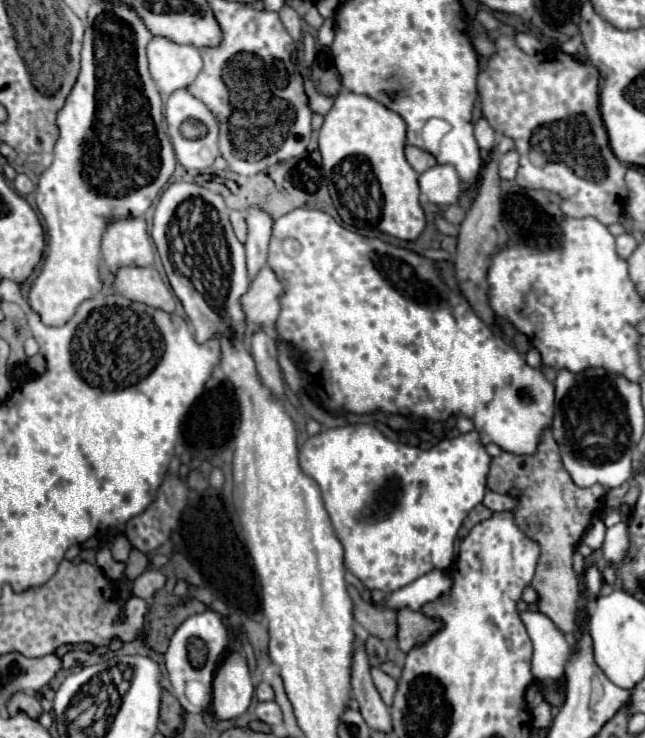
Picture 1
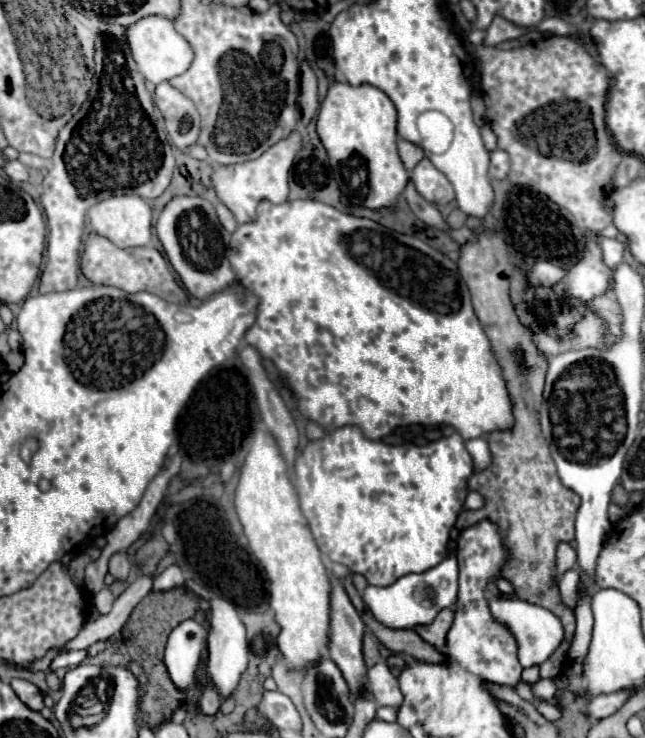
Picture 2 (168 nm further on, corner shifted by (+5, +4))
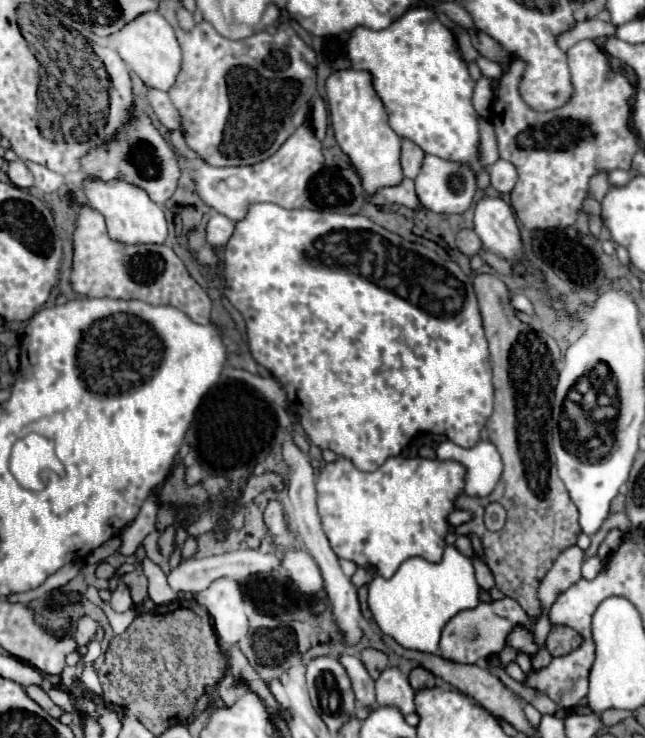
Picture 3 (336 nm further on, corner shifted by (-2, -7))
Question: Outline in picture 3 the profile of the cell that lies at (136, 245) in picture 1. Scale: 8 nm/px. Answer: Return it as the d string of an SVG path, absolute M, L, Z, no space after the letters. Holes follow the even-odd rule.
M90 180L90 182L84 182L84 192L90 208L94 208L104 216L106 230L112 240L118 240L122 244L164 244L168 234L164 212L138 186L132 186L120 180L112 180L112 182Z

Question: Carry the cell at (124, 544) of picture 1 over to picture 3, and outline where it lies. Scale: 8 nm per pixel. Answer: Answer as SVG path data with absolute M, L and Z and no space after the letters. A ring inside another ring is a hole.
M118 584L118 588L112 592L112 600L110 600L110 606L116 610L116 612L126 612L134 606L132 602L132 596L130 596L130 588L126 584Z

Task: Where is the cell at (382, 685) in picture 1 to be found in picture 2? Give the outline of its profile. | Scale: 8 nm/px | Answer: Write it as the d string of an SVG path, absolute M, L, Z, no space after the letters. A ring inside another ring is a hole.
M385 661L375 663L367 671L367 683L369 683L369 689L379 705L399 707L403 703L403 695L399 691L399 681L397 681L397 677L391 675Z

